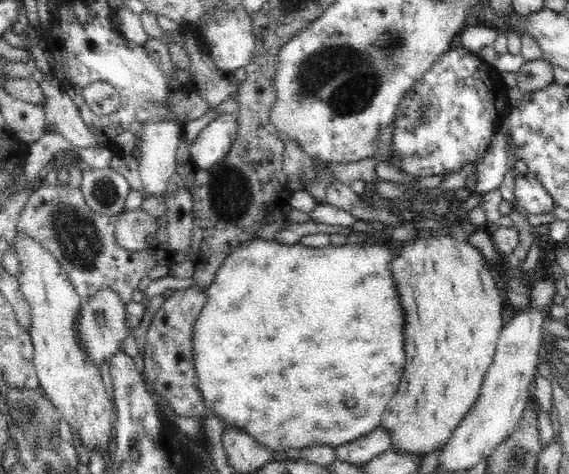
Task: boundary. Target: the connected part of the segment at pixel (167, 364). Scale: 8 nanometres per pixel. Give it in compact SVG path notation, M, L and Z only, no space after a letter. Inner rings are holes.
M192 285L177 290L155 311L146 334L142 370L147 377L151 377L154 391L164 397L170 408L181 418L196 416L206 418L209 413L204 399L196 388L197 376L192 352L193 326L205 303L207 303L207 294L203 289Z

